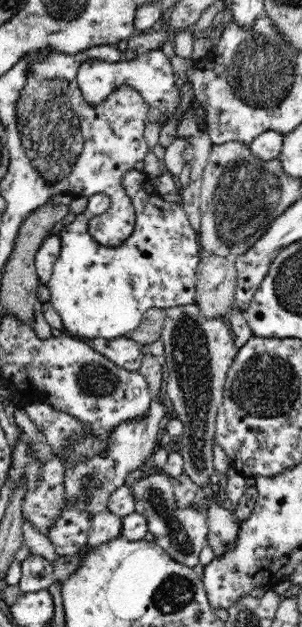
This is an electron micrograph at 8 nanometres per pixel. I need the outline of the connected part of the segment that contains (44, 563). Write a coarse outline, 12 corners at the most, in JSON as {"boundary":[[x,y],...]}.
{"boundary":[[29,553],[20,565],[22,593],[48,589],[53,562]]}

